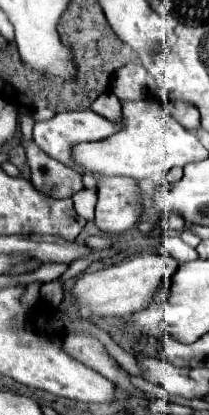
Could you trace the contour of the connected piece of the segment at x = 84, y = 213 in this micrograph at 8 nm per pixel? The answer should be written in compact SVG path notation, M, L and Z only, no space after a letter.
M81 189L79 193L75 193L73 197L75 203L75 211L83 217L83 219L93 219L93 209L97 203L97 191L95 189Z

